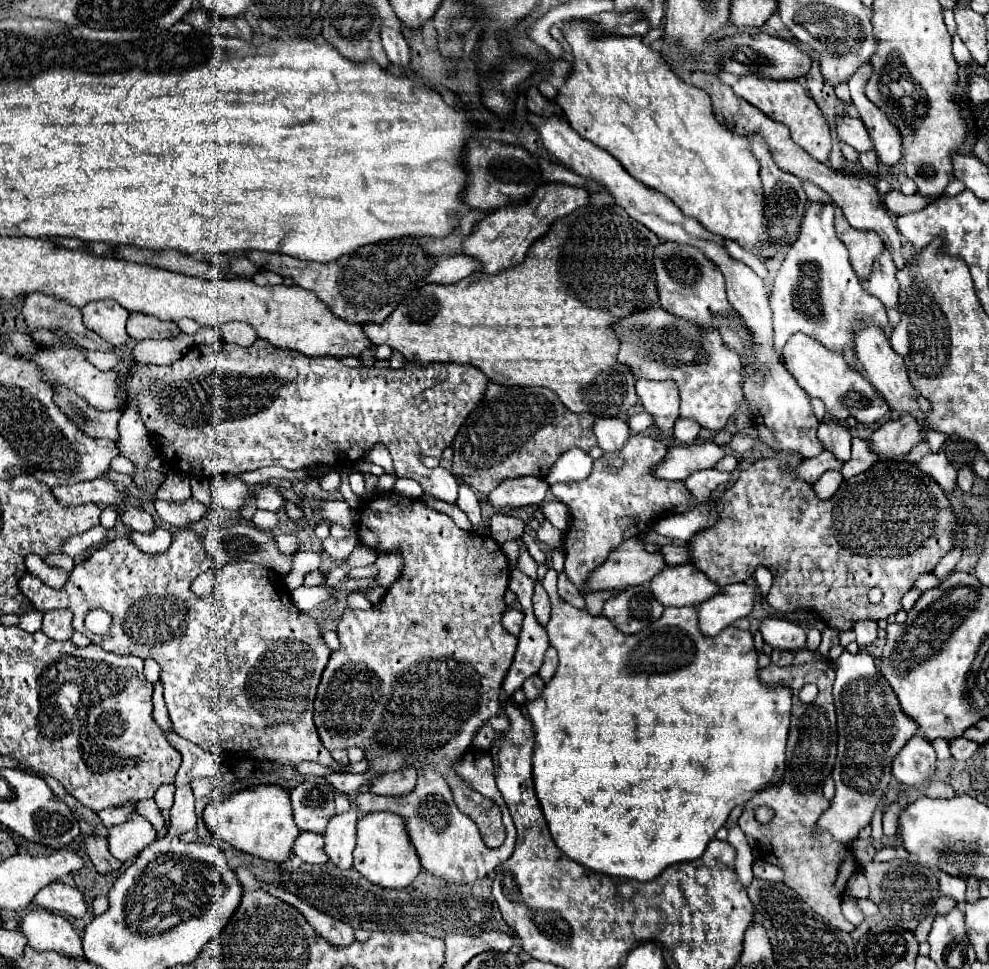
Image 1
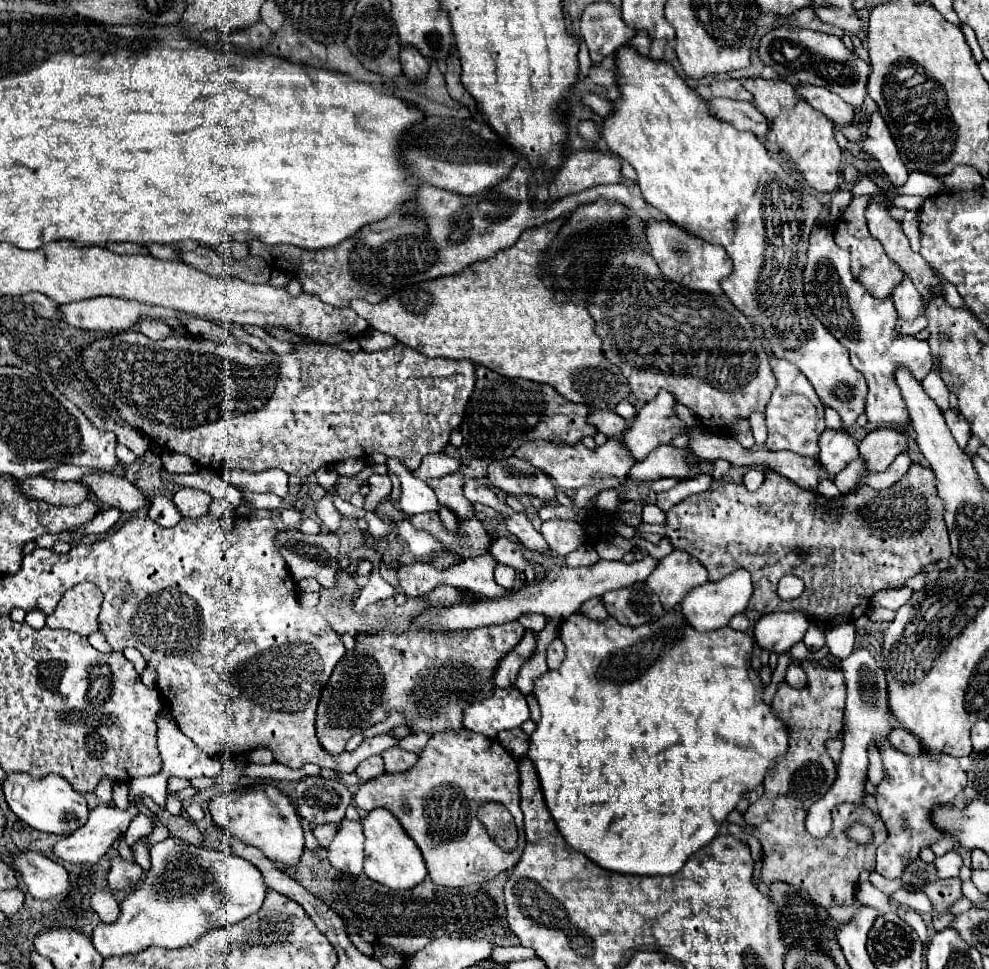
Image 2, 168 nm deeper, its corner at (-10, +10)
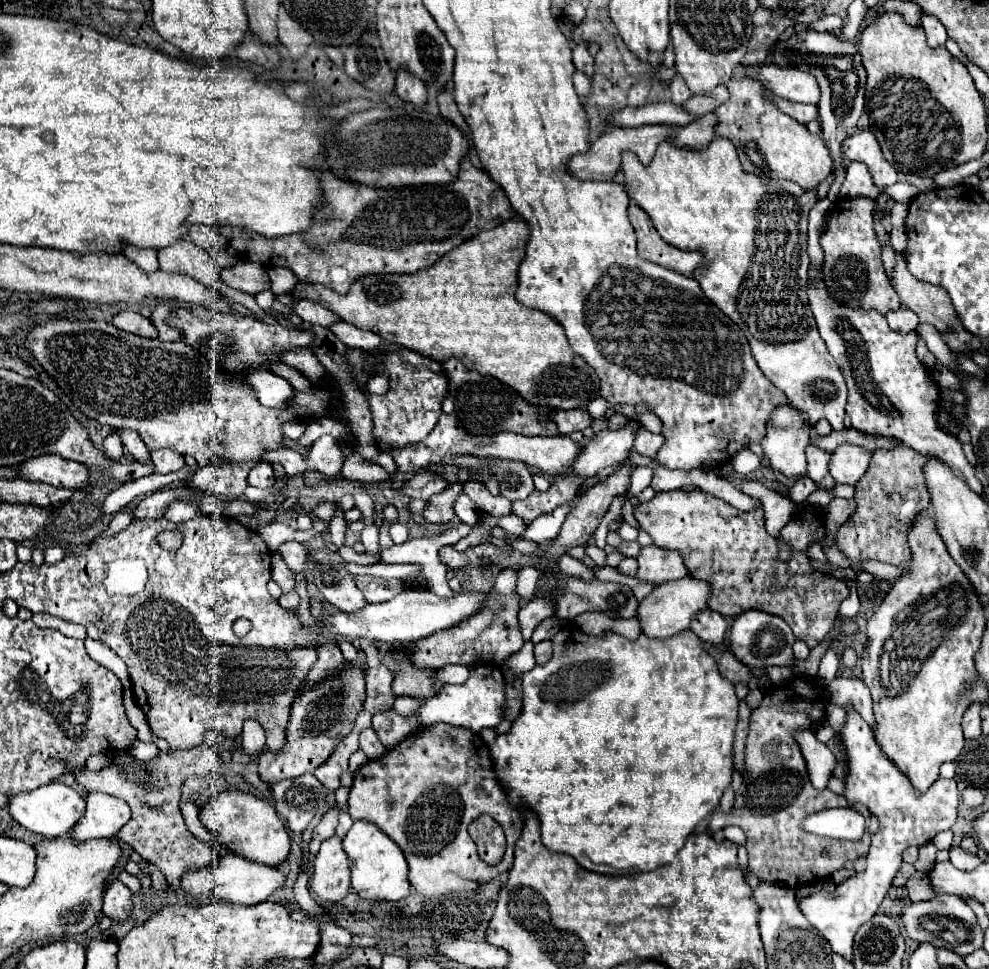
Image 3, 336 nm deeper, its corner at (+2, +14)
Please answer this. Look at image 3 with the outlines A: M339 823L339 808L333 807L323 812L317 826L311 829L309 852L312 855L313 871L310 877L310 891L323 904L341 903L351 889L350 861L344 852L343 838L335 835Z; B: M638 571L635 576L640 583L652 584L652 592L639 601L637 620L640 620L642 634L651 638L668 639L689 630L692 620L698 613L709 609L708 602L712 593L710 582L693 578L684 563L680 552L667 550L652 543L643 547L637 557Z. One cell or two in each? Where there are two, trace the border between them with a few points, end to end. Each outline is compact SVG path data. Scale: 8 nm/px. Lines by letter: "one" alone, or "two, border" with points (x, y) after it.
A: two, border (335, 835), (325, 839), (312, 856)
B: two, border (689, 575), (659, 583), (655, 587)

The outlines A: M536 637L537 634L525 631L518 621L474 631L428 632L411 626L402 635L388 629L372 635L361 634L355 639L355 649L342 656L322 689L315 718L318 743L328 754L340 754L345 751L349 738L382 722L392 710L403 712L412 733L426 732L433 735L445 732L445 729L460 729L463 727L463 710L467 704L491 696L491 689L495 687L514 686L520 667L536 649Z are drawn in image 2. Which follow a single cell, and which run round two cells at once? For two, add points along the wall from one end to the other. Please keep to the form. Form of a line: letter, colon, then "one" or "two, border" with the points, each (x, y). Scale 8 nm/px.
A: two, border (525, 631), (522, 637), (495, 667), (491, 675), (492, 683), (495, 686)

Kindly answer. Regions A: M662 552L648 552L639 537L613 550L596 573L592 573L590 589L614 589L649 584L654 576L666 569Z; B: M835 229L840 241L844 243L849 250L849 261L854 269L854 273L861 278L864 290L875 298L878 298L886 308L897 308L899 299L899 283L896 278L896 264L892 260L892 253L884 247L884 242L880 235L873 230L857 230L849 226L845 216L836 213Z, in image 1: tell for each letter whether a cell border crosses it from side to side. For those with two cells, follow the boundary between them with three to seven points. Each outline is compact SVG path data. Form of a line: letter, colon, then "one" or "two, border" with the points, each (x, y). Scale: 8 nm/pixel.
A: one
B: two, border (885, 247), (873, 261), (865, 281)

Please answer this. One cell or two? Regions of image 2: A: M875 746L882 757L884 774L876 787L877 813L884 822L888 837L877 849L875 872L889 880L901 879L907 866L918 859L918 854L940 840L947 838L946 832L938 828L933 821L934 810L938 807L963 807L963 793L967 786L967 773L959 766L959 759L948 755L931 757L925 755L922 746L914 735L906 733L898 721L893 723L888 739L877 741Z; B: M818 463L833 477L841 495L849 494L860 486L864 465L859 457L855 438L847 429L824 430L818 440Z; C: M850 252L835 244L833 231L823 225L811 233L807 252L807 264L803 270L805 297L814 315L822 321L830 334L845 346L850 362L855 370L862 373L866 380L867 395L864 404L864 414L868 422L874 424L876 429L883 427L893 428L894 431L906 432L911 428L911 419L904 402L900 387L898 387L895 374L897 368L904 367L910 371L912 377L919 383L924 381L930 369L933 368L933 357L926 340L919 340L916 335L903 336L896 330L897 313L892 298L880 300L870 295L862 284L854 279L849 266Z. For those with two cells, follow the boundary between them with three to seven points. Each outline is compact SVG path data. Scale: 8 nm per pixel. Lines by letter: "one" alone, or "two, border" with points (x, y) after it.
A: two, border (886, 739), (895, 747), (910, 755), (924, 755)
B: two, border (859, 457), (838, 471), (833, 477)
C: one

